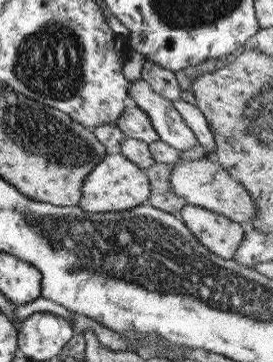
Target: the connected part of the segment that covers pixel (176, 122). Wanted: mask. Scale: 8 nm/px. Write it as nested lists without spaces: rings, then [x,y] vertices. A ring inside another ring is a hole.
[[[144,81],[130,82],[127,94],[128,102],[133,103],[148,115],[150,126],[154,128],[158,140],[167,143],[179,152],[196,145],[195,135],[186,122],[181,119],[180,113],[173,107],[173,103],[152,91]]]

